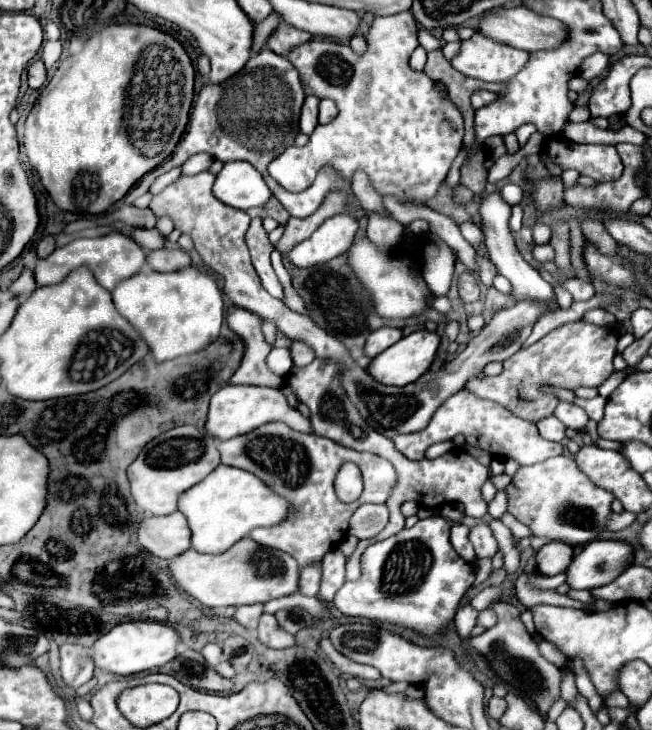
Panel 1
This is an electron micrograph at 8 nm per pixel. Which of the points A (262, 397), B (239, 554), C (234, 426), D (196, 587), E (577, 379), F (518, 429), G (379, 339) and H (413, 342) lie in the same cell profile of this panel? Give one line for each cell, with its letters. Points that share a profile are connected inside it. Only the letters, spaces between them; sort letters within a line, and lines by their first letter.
A C
B D
E
F
G
H

